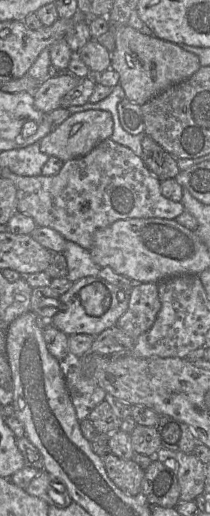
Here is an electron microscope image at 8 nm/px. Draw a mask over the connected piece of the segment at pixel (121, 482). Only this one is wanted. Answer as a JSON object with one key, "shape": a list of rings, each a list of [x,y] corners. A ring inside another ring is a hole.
{"shape":[[[108,453],[102,458],[106,472],[115,485],[130,496],[141,496],[145,470],[133,460],[123,460]]]}

